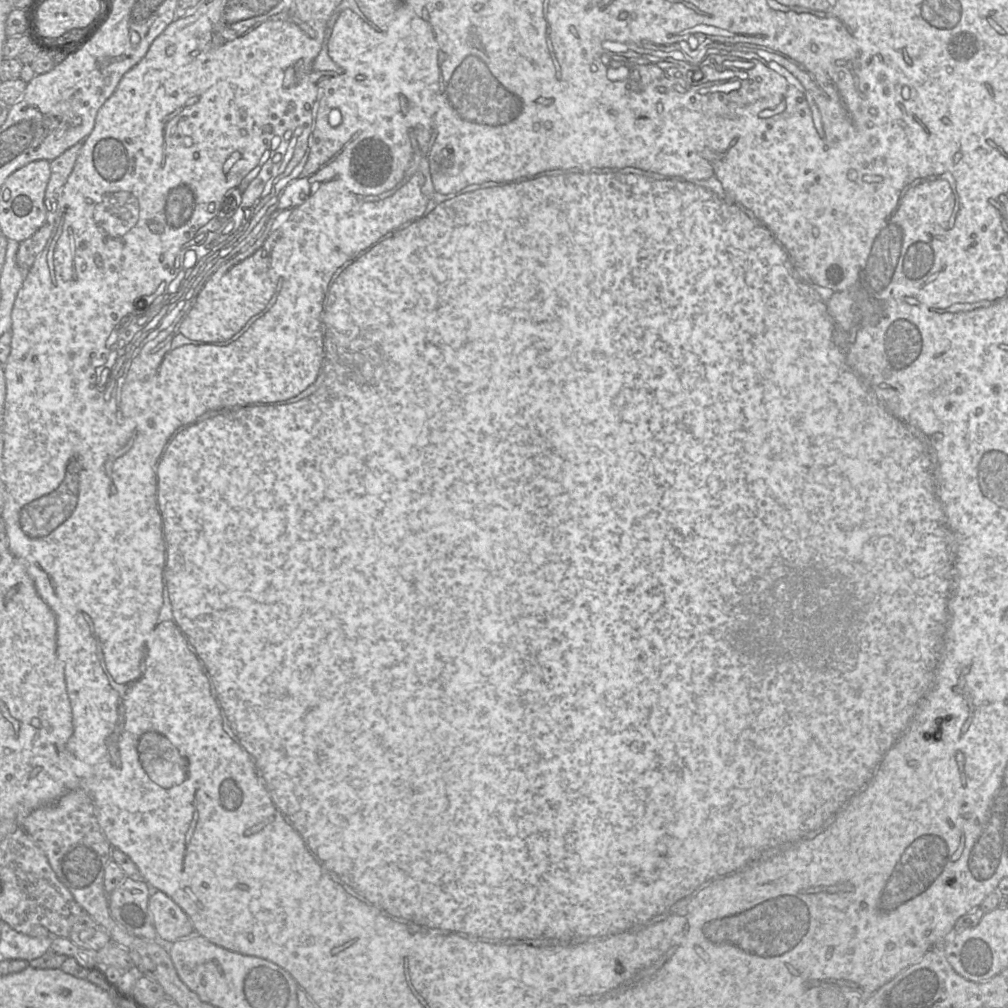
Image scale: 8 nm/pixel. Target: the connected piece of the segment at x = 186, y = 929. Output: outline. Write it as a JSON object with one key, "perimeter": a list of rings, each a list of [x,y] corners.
{"perimeter":[[[157,891],[149,898],[149,911],[154,926],[164,944],[197,934],[194,926],[182,908],[167,894]]]}

